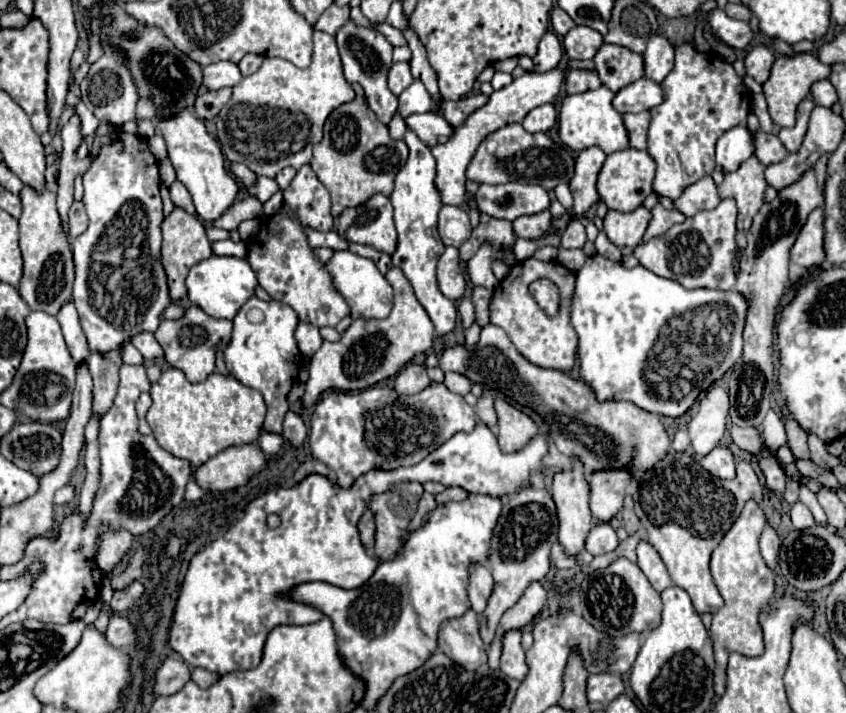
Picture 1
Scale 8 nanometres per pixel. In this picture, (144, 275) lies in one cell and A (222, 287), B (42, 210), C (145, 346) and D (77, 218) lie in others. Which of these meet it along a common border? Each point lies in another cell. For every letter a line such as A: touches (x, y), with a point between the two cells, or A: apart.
A: apart
B: touches (74, 267)
C: touches (140, 333)
D: touches (88, 221)

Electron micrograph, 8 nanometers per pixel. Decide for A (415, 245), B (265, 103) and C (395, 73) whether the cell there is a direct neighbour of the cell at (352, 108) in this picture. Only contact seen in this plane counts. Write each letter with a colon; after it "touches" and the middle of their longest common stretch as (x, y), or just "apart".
A: touches (402, 167)
B: touches (327, 118)
C: apart

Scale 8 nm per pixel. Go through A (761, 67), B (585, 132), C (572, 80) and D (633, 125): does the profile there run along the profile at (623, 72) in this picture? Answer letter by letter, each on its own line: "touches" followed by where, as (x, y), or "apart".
A: apart
B: touches (609, 88)
C: touches (598, 76)
D: apart

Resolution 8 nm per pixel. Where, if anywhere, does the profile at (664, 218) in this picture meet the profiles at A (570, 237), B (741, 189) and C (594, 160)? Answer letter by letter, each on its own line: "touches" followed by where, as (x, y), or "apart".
A: apart
B: apart
C: apart

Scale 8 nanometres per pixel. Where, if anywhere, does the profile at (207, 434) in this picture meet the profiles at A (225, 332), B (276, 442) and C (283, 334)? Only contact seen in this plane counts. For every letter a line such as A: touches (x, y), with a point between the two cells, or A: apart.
A: touches (187, 378)
B: touches (259, 435)
C: touches (255, 389)

